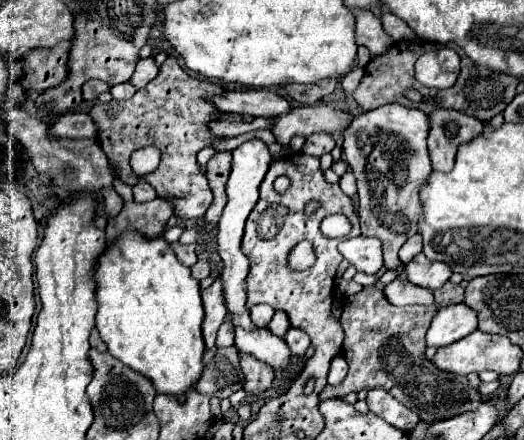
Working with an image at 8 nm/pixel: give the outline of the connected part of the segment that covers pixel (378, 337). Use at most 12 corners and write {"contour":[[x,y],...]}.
{"contour":[[375,286],[339,322],[349,374],[319,400],[383,388],[427,424],[477,410],[467,378],[425,358],[435,306]]}

